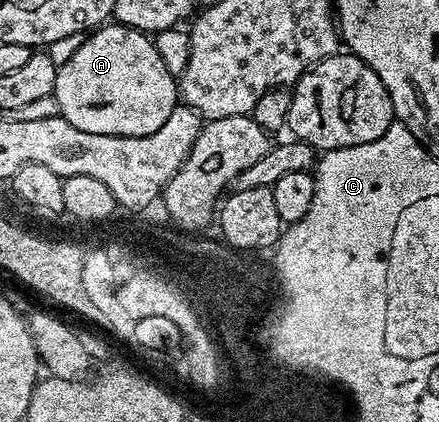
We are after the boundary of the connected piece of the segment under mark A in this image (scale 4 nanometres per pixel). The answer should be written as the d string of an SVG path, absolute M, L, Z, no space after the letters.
M117 23L103 24L87 37L90 38L58 67L56 87L52 95L61 117L72 123L72 127L80 127L80 131L92 131L92 135L139 137L160 131L168 115L172 115L174 106L179 104L180 89L168 67L164 67L164 59L160 59L153 40L141 29Z

